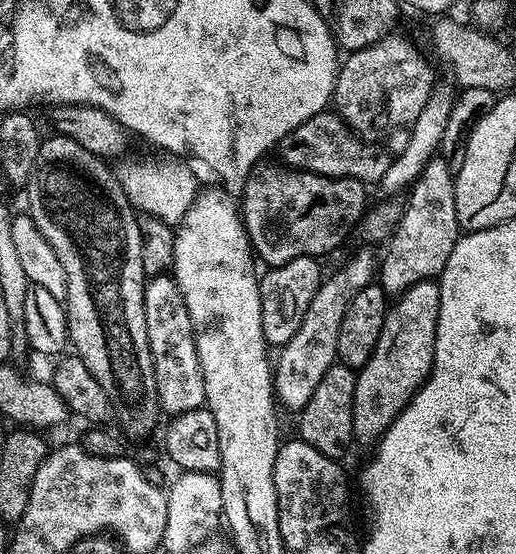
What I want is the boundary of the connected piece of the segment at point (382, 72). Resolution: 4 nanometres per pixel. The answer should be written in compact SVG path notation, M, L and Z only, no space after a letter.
M391 35L363 49L355 49L347 56L350 57L347 61L345 58L341 62L338 78L334 84L332 105L349 129L363 139L378 139L391 129L413 125L416 115L424 111L424 103L428 103L430 93L436 84L435 66L433 64L430 66L426 62L427 54L425 52L422 54L408 38L398 36Z

